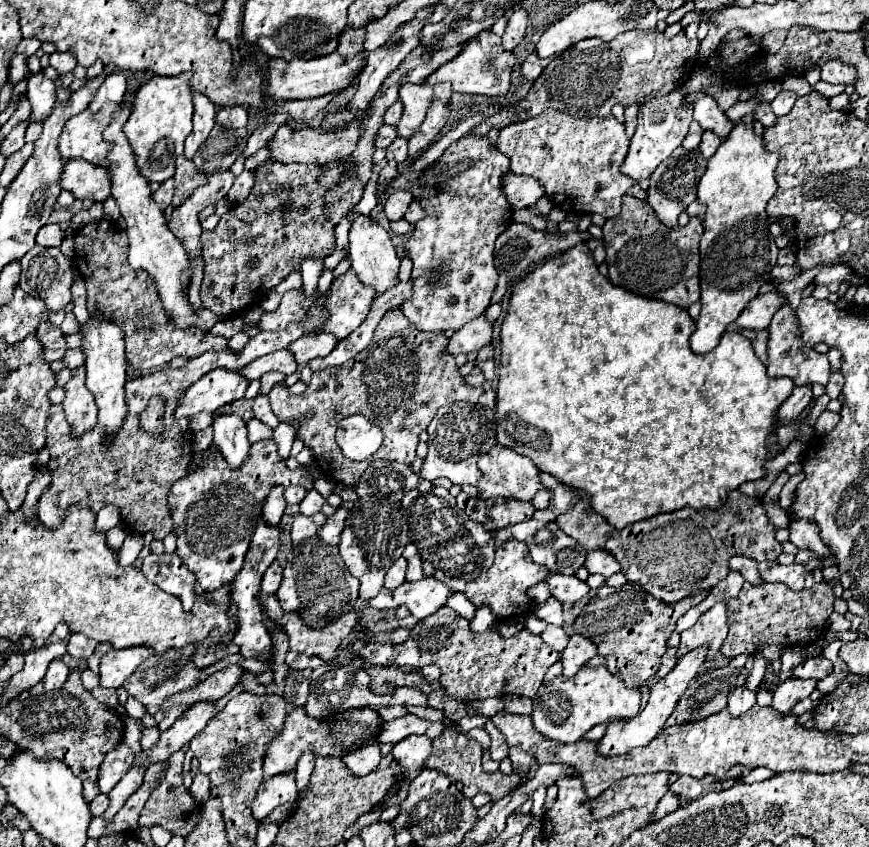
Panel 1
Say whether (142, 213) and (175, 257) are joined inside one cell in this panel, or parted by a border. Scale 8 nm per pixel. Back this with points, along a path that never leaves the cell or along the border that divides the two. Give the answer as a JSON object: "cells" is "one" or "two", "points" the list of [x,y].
{"cells":"one","points":[[149,241]]}

